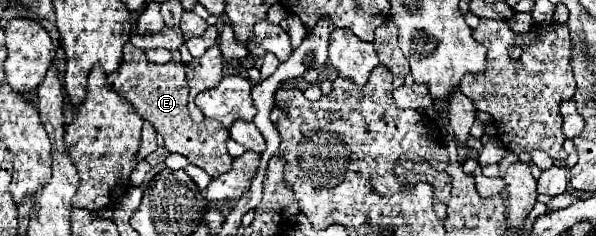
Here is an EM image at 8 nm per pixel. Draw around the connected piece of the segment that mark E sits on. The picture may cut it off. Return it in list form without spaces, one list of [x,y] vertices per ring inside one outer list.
[[[131,43],[123,47],[123,61],[117,71],[107,75],[107,83],[119,97],[127,99],[145,121],[149,121],[157,133],[163,135],[165,147],[169,153],[179,153],[191,159],[195,165],[203,167],[211,177],[217,177],[229,171],[231,155],[227,153],[225,141],[229,139],[229,129],[221,127],[215,119],[205,119],[201,123],[193,123],[187,113],[187,81],[185,81],[185,65],[183,63],[165,63],[155,65],[145,59],[145,53]]]

